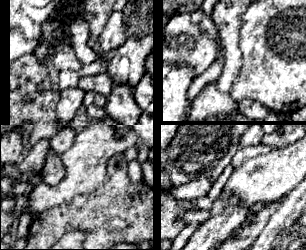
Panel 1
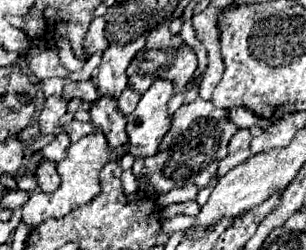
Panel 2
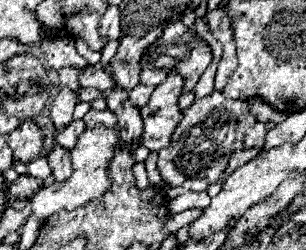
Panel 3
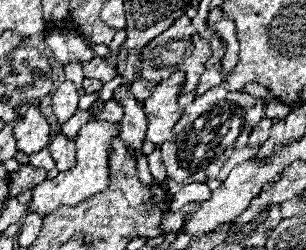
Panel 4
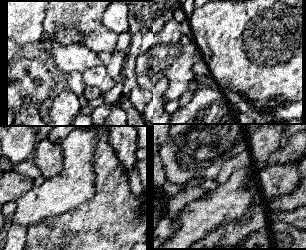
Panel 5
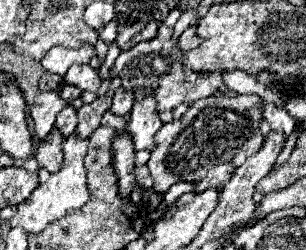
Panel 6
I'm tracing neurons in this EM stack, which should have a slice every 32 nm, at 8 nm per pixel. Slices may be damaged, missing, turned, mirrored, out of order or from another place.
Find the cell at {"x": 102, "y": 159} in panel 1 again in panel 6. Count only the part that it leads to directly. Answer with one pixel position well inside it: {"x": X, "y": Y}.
{"x": 67, "y": 191}

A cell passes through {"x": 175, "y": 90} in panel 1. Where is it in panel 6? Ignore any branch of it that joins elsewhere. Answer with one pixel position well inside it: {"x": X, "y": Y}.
{"x": 144, "y": 123}

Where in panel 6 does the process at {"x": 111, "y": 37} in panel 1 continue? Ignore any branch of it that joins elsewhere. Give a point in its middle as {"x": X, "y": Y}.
{"x": 99, "y": 14}

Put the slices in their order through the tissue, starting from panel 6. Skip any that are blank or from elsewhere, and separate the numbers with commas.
6, 5, 4, 3, 2, 1

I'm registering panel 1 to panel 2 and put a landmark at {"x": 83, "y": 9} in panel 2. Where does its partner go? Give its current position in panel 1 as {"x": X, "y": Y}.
{"x": 100, "y": 1}

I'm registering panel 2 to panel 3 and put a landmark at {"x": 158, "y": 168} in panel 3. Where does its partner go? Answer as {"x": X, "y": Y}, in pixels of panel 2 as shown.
{"x": 145, "y": 176}

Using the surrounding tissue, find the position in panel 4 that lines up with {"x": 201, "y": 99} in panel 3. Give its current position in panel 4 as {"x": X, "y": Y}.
{"x": 205, "y": 93}

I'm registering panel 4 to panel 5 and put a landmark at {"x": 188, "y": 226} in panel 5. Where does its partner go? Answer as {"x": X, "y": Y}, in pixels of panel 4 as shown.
{"x": 188, "y": 224}

